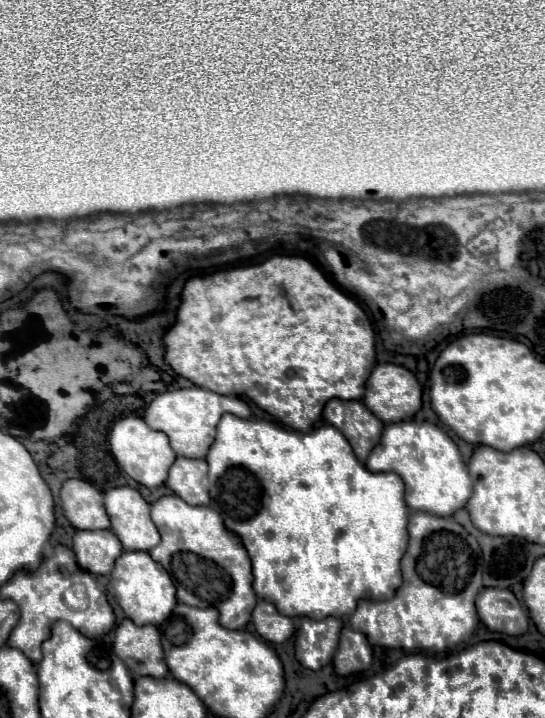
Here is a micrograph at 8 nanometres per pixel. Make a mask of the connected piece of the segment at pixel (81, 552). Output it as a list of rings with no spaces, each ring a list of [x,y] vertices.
[[[78,530],[74,534],[74,554],[86,572],[110,574],[120,552],[122,544],[112,530]]]

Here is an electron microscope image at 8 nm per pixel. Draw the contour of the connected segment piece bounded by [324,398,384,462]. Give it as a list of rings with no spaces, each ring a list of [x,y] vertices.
[[[332,398],[324,408],[324,420],[344,432],[360,462],[364,462],[368,452],[376,446],[384,428],[384,422],[368,412],[360,400]]]

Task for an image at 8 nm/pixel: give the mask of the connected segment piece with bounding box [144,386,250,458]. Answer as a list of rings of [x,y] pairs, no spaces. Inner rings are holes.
[[[182,388],[174,392],[158,394],[144,412],[144,420],[152,430],[160,430],[168,436],[172,450],[178,456],[192,456],[192,458],[204,458],[210,444],[216,436],[216,424],[224,412],[232,412],[240,418],[250,416],[250,406],[236,396],[220,396],[216,392],[210,392],[206,388]]]

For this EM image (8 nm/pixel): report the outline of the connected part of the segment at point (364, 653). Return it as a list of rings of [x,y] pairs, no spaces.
[[[342,628],[340,632],[340,644],[334,654],[334,670],[340,676],[348,676],[354,672],[362,672],[370,666],[372,654],[370,654],[370,644],[364,634],[352,630],[352,628]]]

